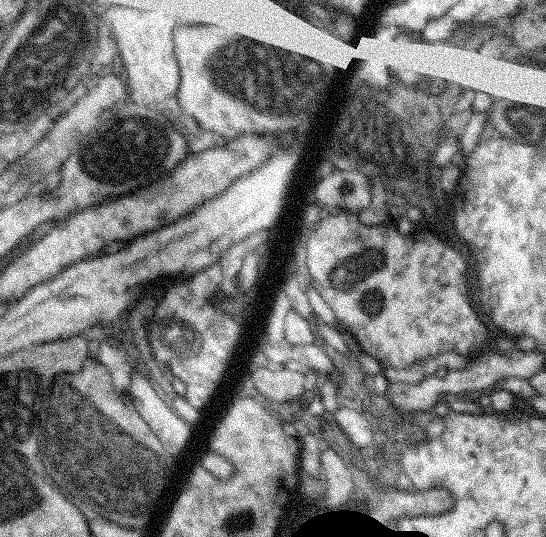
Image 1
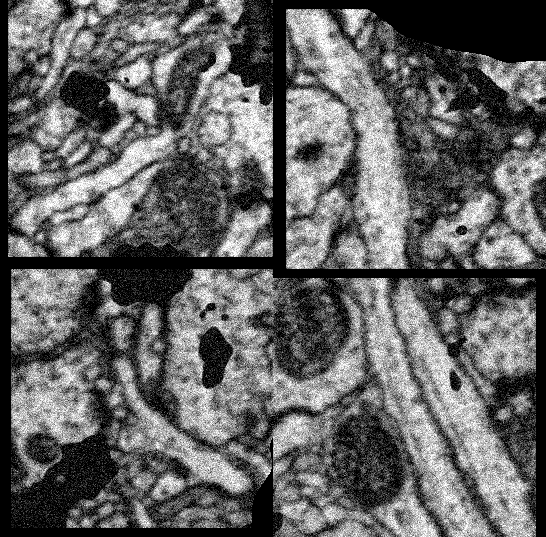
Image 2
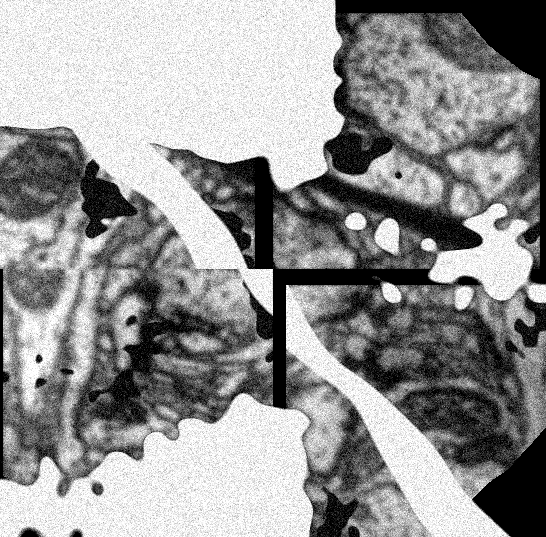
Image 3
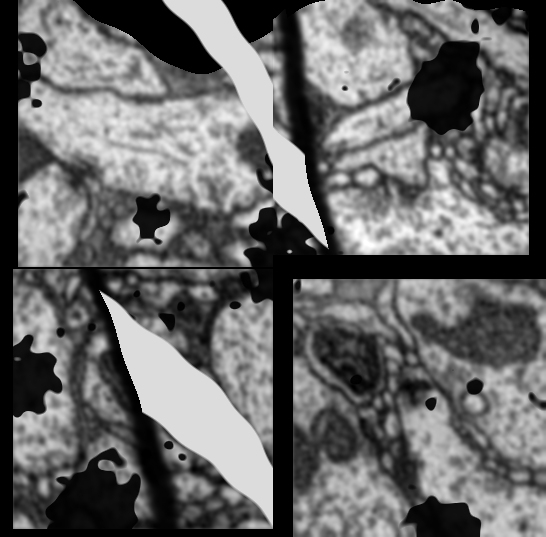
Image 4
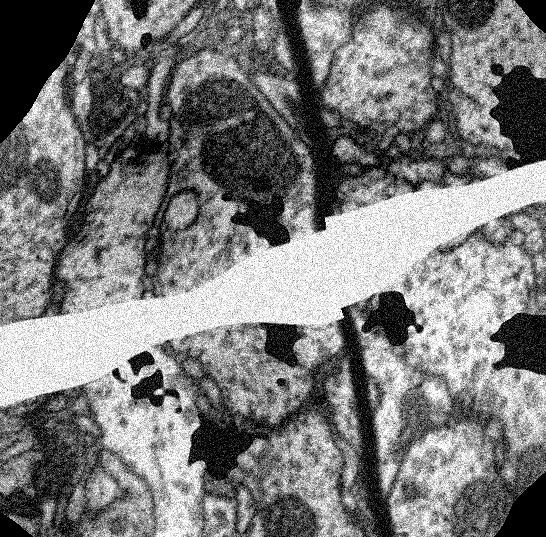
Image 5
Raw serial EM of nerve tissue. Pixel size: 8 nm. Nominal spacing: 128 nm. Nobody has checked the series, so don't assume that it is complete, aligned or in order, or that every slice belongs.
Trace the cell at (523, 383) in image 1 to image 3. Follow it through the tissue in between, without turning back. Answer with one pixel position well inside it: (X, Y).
(464, 205)

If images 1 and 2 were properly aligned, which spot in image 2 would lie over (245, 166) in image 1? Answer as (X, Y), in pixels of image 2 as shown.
(400, 361)

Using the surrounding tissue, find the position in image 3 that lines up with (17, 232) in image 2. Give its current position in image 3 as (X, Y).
(139, 435)

